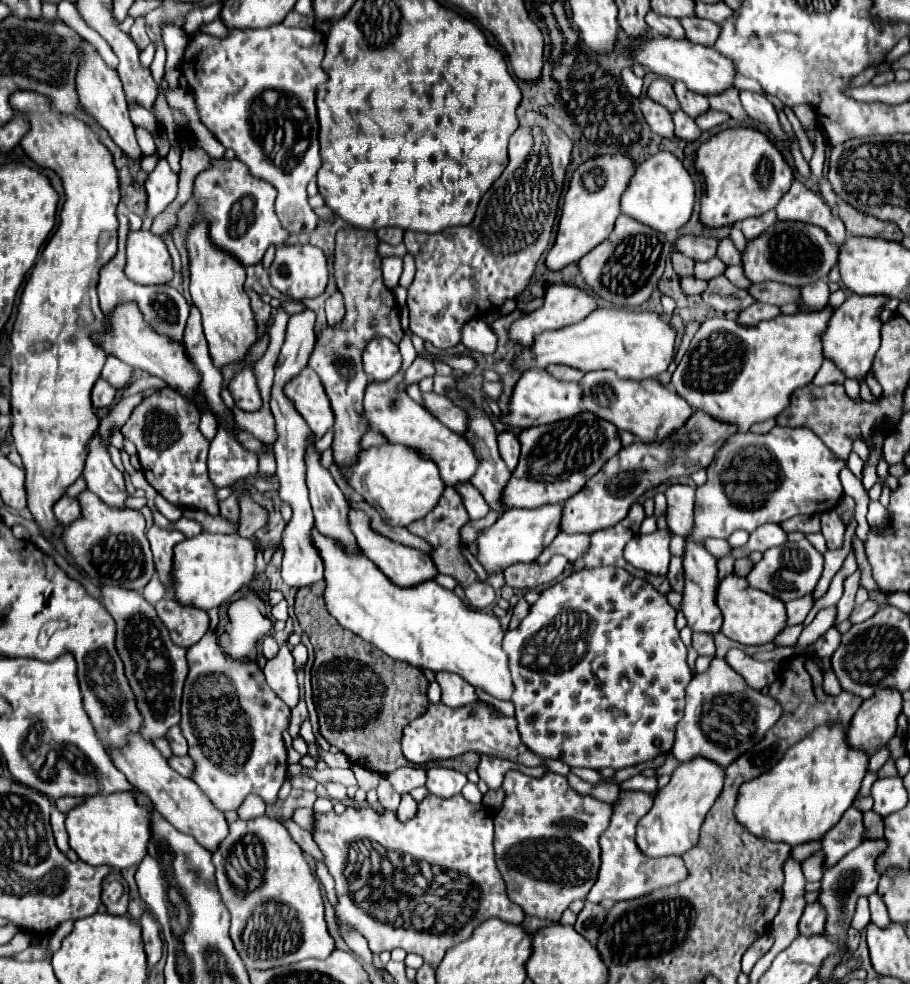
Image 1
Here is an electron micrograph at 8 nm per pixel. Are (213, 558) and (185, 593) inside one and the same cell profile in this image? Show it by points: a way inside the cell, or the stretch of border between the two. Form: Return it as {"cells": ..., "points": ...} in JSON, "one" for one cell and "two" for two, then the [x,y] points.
{"cells":"one","points":[[206,578]]}

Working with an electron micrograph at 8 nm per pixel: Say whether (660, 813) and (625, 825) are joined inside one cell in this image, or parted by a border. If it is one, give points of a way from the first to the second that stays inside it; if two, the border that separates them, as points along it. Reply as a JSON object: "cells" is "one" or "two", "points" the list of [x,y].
{"cells":"two","points":[[654,797],[653,807],[637,824],[637,844],[641,852],[651,856],[651,858],[662,858],[672,855],[682,856]]}

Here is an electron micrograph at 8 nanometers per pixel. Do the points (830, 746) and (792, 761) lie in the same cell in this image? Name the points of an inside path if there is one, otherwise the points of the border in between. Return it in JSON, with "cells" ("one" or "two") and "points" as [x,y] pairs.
{"cells":"one","points":[[805,755]]}

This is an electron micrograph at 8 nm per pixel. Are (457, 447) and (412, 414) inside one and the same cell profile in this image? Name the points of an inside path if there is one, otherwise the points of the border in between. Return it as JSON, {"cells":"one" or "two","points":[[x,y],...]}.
{"cells":"one","points":[[443,452]]}

